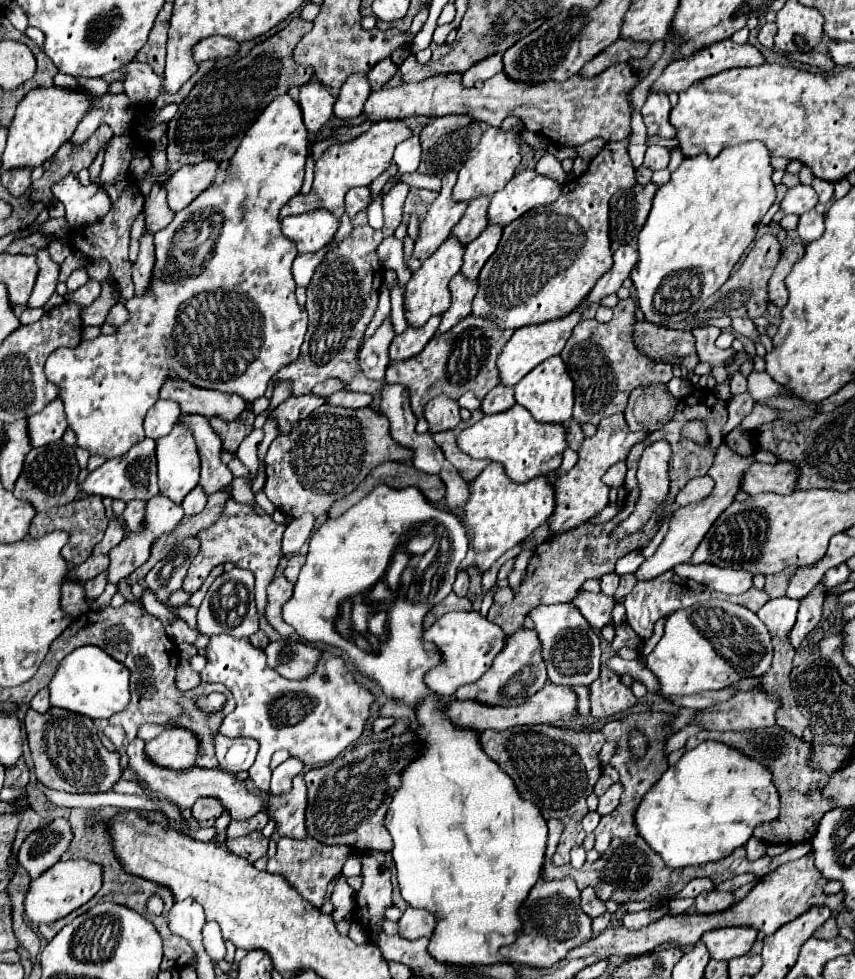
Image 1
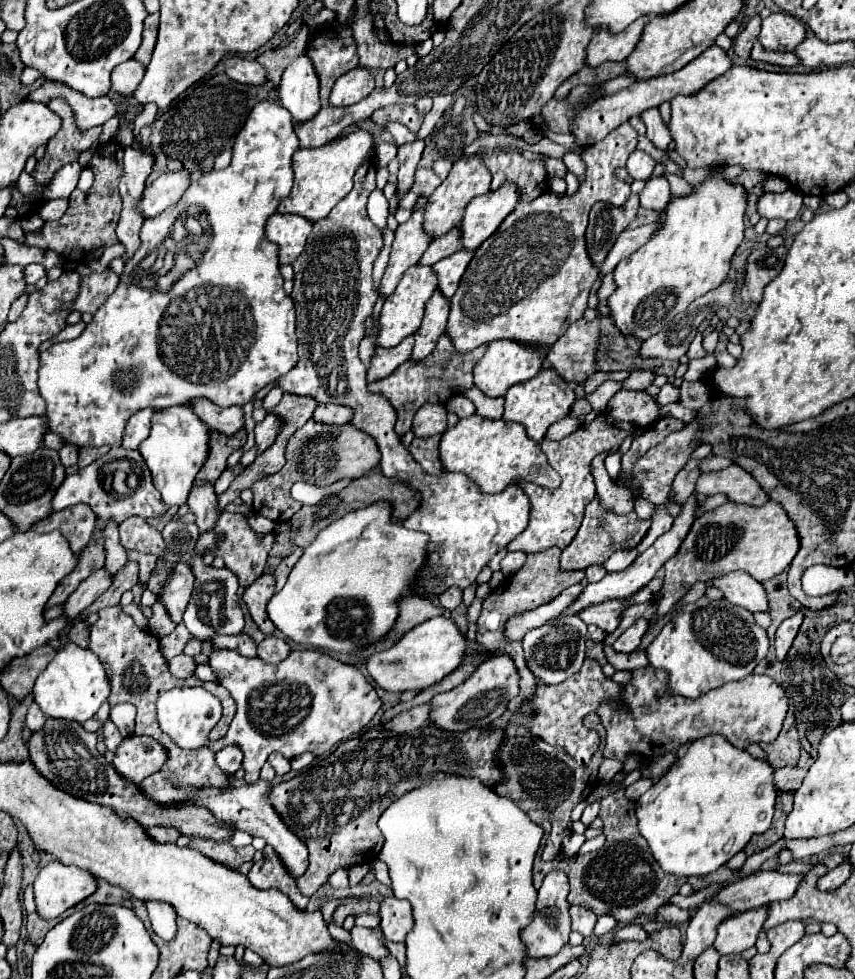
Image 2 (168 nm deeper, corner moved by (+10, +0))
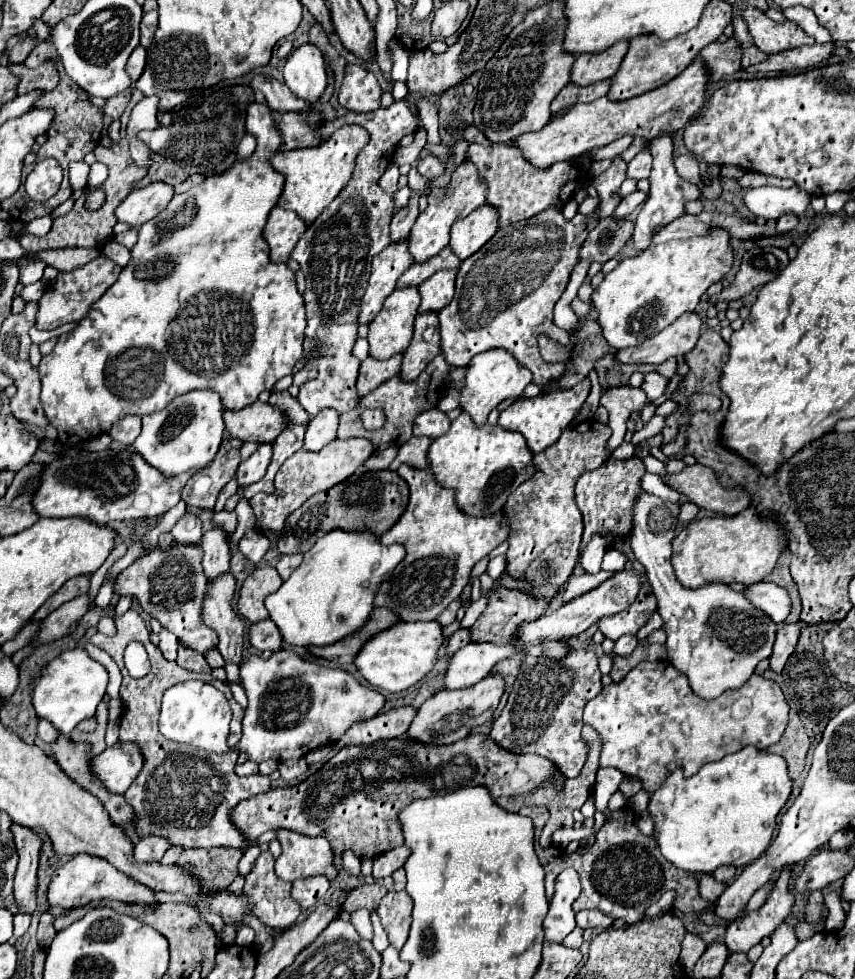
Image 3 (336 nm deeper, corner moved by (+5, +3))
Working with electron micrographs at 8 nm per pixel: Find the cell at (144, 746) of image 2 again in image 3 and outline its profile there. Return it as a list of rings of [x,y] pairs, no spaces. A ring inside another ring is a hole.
[[[116,743],[114,747],[108,747],[104,753],[96,755],[90,761],[90,769],[102,781],[102,785],[110,793],[124,793],[130,787],[130,783],[136,779],[136,775],[140,773],[140,769],[142,769],[142,755],[140,755],[140,751],[138,751],[136,745],[122,747],[122,743]]]

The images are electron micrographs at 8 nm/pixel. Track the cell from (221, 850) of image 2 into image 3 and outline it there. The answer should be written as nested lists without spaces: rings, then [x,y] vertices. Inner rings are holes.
[[[212,847],[212,849],[188,849],[182,851],[176,865],[190,867],[200,887],[206,893],[226,891],[226,887],[238,877],[238,861],[242,857],[242,849],[232,847]]]

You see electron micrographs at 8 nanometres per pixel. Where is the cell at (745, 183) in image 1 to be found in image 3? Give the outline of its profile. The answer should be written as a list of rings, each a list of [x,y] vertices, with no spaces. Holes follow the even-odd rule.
[[[712,229],[710,235],[652,245],[644,253],[624,259],[592,293],[592,307],[598,311],[598,325],[608,345],[616,349],[640,345],[682,313],[694,311],[706,289],[732,269],[728,241],[726,229]]]

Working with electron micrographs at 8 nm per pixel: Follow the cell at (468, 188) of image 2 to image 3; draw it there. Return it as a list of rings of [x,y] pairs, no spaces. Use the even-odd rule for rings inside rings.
[[[464,161],[452,175],[452,181],[450,181],[450,187],[446,189],[434,189],[430,195],[428,195],[428,209],[424,213],[418,215],[412,231],[410,231],[410,239],[408,239],[408,251],[412,255],[412,259],[416,263],[422,263],[422,261],[428,261],[430,257],[438,255],[450,241],[450,227],[456,219],[460,217],[466,217],[468,213],[472,213],[474,209],[478,209],[480,205],[486,203],[486,185],[482,183],[480,175],[478,175],[478,169],[474,163],[468,163]]]

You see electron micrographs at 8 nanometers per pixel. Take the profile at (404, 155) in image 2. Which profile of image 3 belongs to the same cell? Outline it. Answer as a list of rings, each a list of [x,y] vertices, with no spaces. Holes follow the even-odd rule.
[[[412,193],[410,197],[410,203],[406,207],[402,207],[394,217],[392,217],[392,223],[390,223],[390,239],[392,243],[398,243],[398,241],[404,241],[408,239],[410,235],[410,229],[414,225],[414,219],[418,217],[418,195]]]

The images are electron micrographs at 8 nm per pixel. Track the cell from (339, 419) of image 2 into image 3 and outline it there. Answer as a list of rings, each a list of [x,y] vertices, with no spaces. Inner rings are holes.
[[[322,409],[322,413],[318,413],[318,417],[314,417],[308,425],[304,449],[314,453],[320,451],[336,437],[336,429],[338,429],[338,413],[334,413],[334,409]]]

